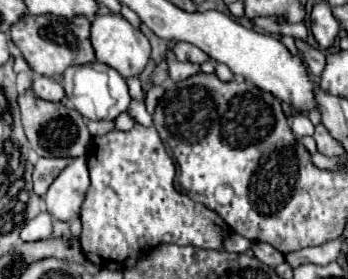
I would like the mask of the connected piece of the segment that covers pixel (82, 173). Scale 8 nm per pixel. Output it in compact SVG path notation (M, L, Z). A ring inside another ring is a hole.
M77 157L51 183L45 195L47 211L59 221L71 221L73 217L79 215L87 189L89 189L87 159Z

